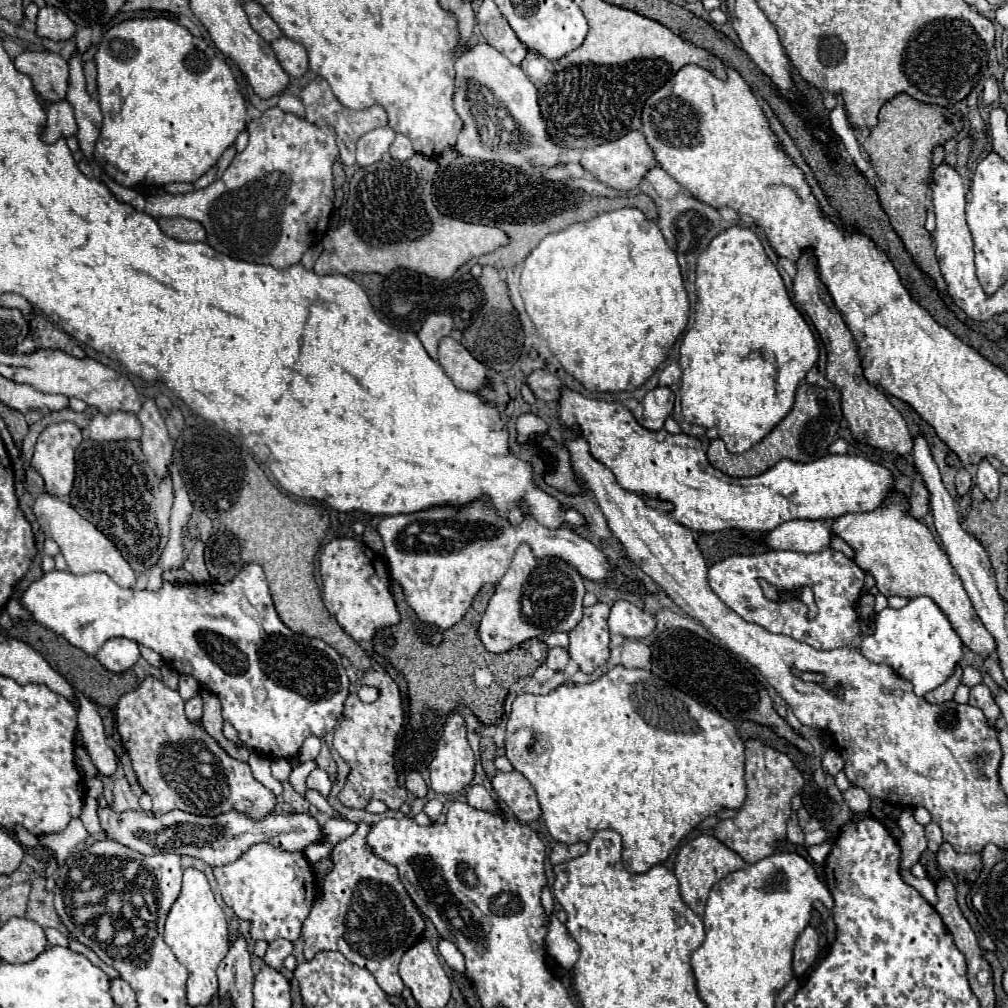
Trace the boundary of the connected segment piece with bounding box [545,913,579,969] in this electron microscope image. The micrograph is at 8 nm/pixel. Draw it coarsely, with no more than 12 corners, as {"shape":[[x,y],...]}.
{"shape":[[551,913],[547,953],[573,969],[579,945]]}

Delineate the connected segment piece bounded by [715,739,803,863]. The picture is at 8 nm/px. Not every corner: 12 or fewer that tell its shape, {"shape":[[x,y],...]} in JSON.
{"shape":[[745,741],[747,799],[715,837],[757,863],[785,839],[803,777]]}

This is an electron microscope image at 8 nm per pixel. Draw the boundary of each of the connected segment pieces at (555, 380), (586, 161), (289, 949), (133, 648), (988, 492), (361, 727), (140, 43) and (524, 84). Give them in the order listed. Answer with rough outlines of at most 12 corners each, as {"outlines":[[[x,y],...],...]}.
{"outlines":[[[533,371],[527,377],[535,397],[557,401],[563,379],[547,371]],[[641,131],[595,145],[581,165],[597,181],[635,189],[657,165]],[[289,939],[269,943],[263,961],[281,969],[283,959],[293,953]],[[109,639],[95,659],[121,673],[135,665],[139,647],[131,639]],[[989,461],[977,469],[977,487],[993,501],[999,495],[999,473]],[[365,671],[375,703],[349,695],[333,747],[351,767],[345,807],[407,799],[393,767],[402,698],[385,671]],[[173,19],[97,45],[95,163],[193,183],[247,125],[221,55]],[[489,43],[457,55],[461,155],[521,167],[567,151],[533,83]]]}

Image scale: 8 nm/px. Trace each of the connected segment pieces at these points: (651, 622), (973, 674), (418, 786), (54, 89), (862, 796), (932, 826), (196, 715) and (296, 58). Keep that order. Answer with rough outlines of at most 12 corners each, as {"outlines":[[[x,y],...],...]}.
{"outlines":[[[617,601],[609,631],[643,639],[655,629],[645,609]],[[967,665],[961,681],[975,687],[983,681],[981,671]],[[417,771],[407,775],[407,789],[415,797],[427,795],[427,785]],[[25,49],[13,59],[35,91],[65,99],[69,67],[51,51]],[[849,787],[843,793],[849,809],[867,813],[871,797],[861,787]],[[937,823],[925,827],[929,851],[937,851],[943,843]],[[199,693],[185,703],[185,713],[193,723],[201,721]],[[287,37],[271,43],[277,61],[289,77],[309,69],[307,51]]]}

